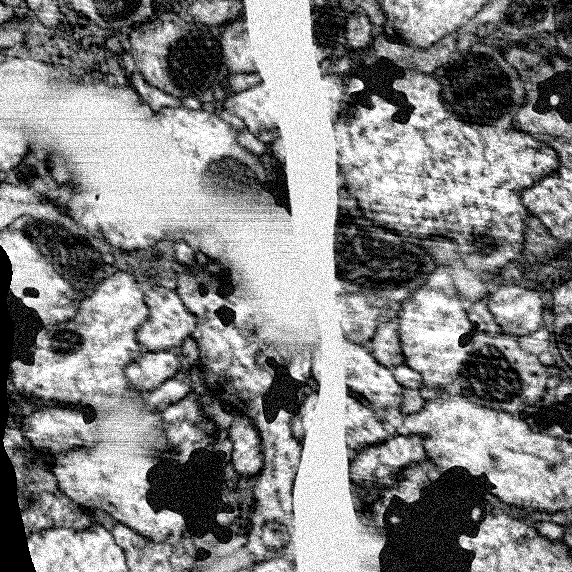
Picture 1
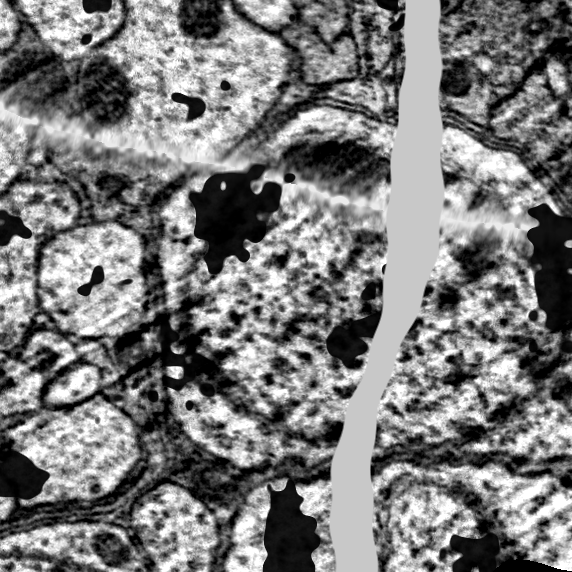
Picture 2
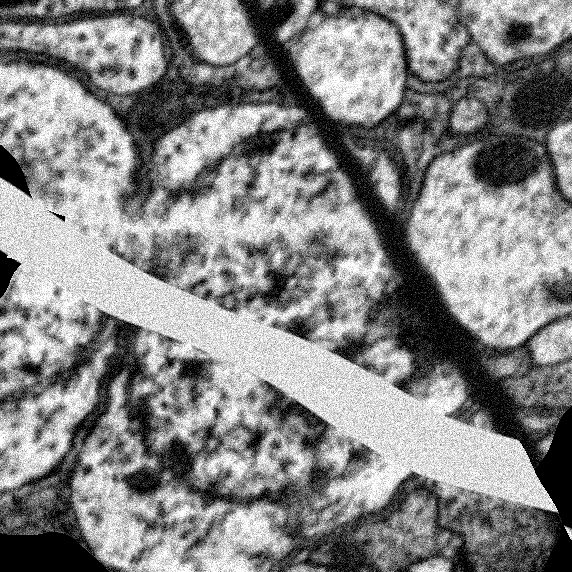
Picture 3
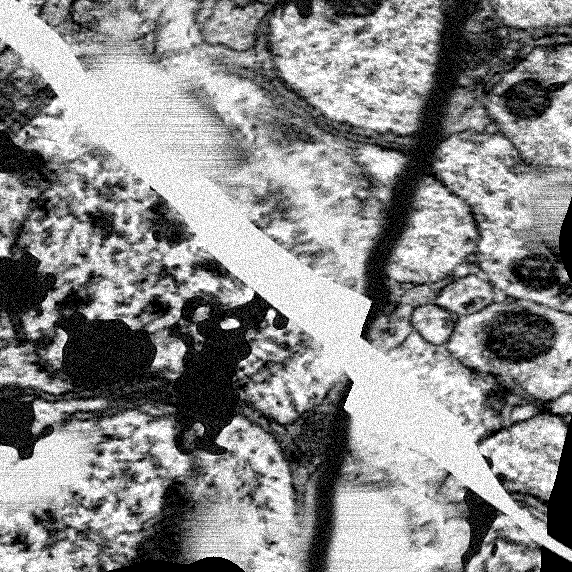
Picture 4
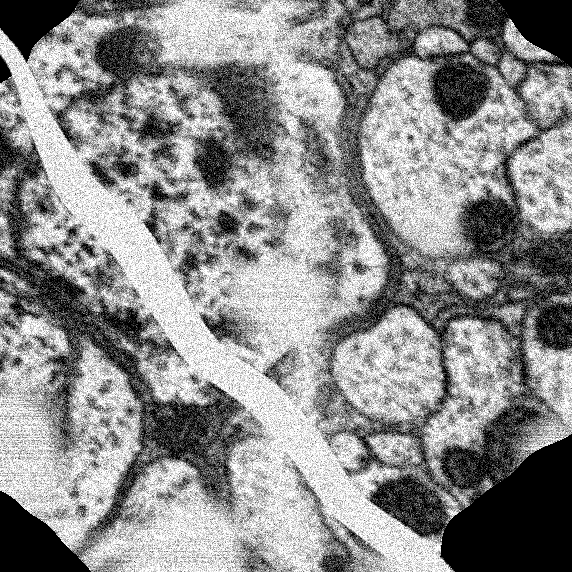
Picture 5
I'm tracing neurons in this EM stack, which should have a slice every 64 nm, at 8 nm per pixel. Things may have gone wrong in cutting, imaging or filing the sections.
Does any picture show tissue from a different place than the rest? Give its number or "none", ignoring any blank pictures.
1

